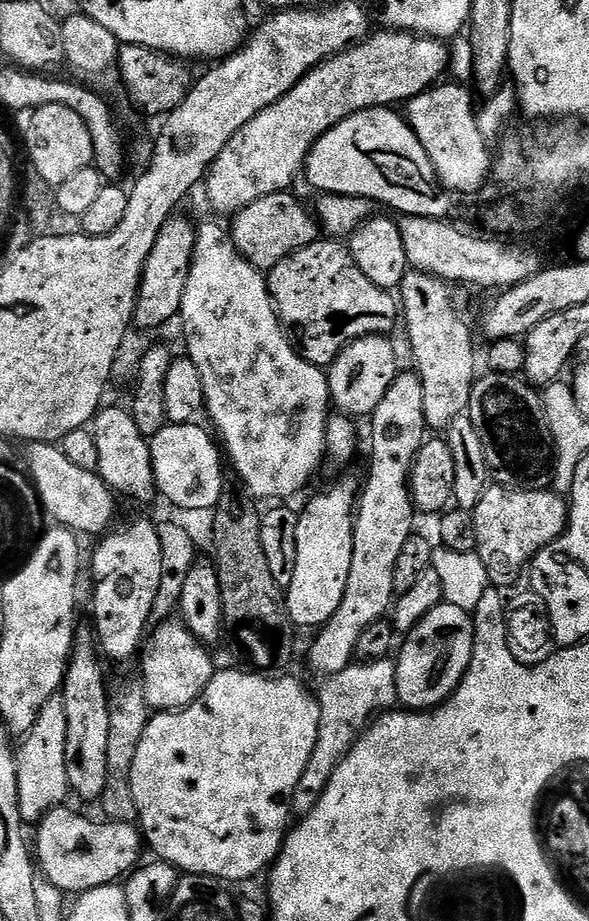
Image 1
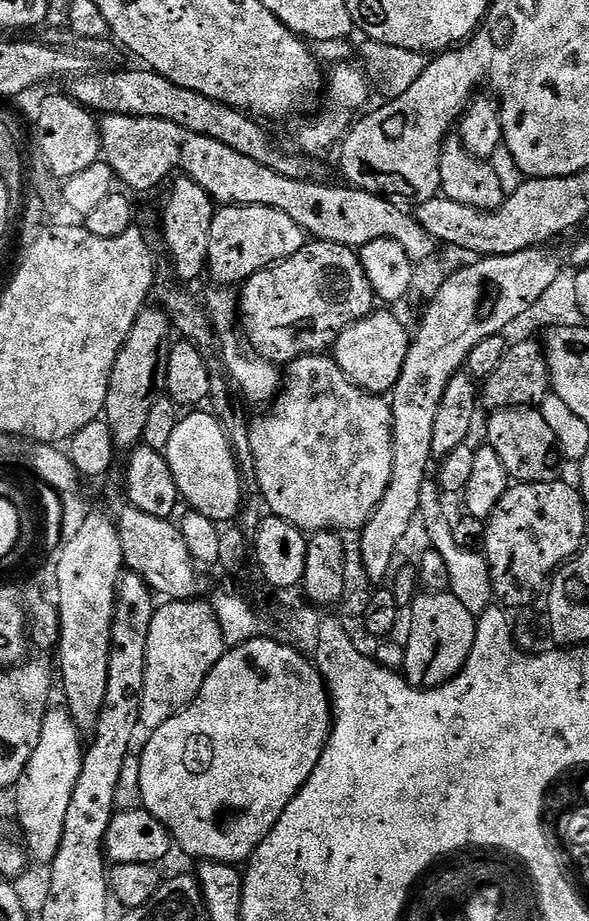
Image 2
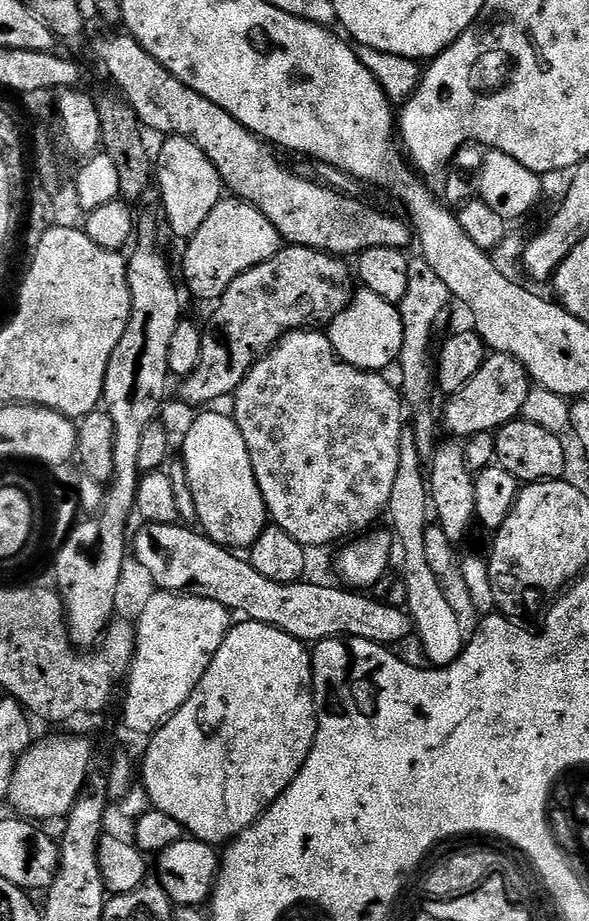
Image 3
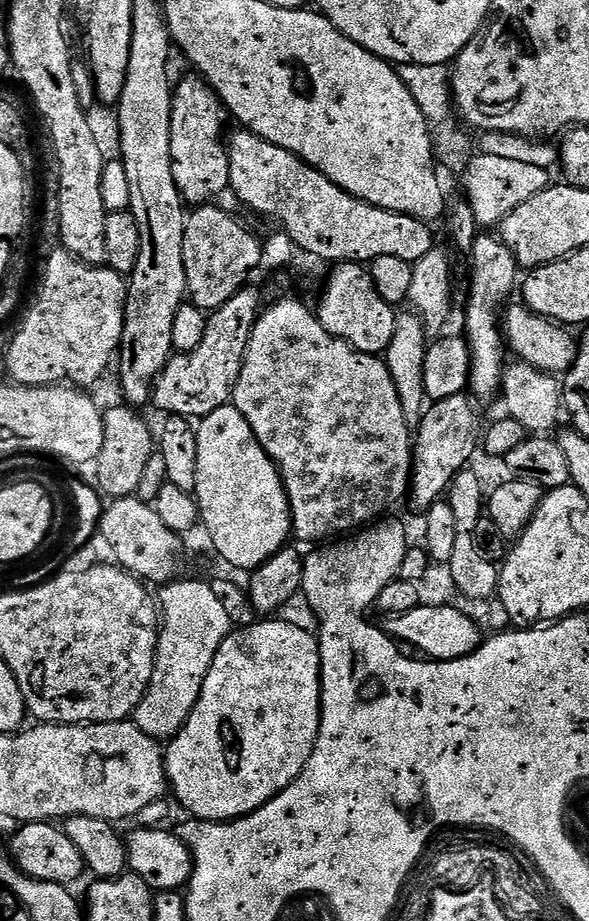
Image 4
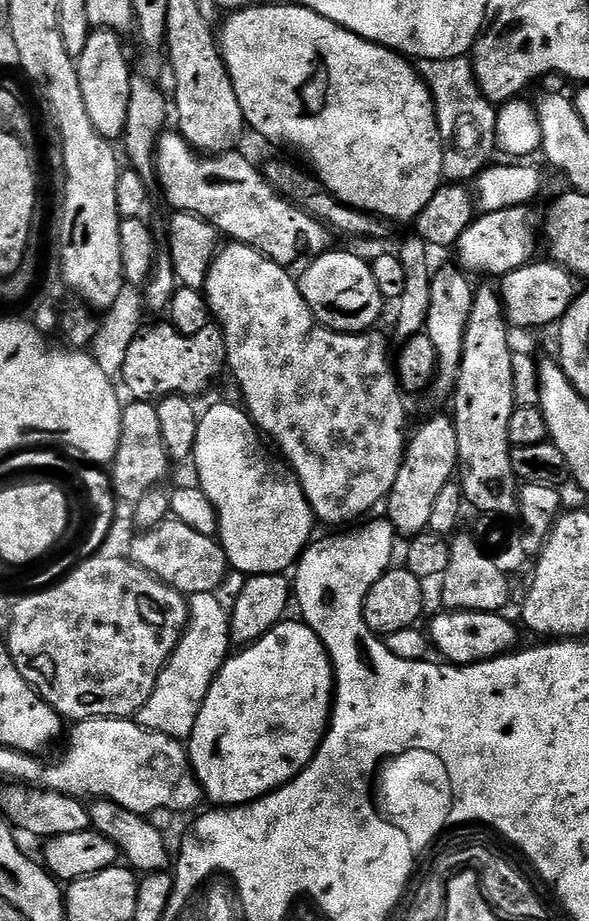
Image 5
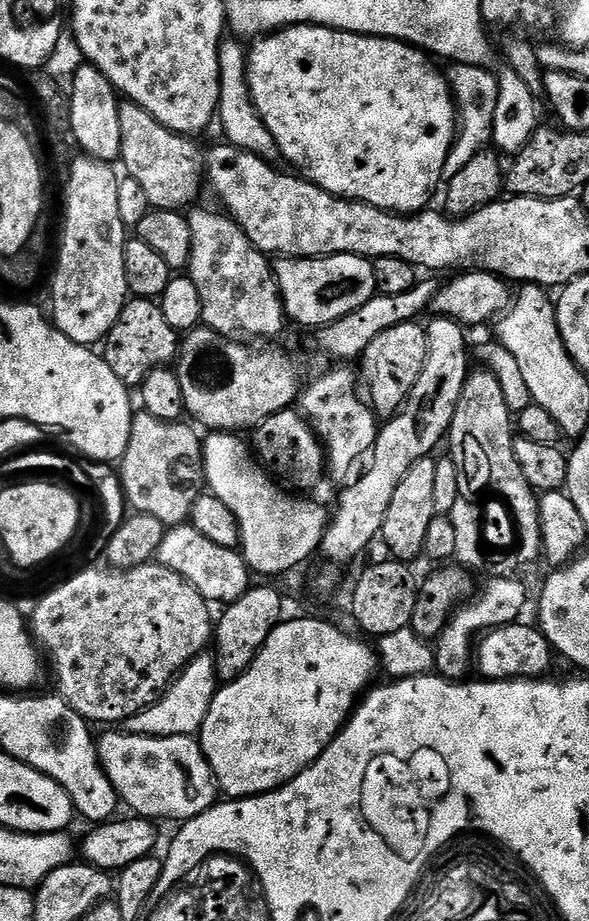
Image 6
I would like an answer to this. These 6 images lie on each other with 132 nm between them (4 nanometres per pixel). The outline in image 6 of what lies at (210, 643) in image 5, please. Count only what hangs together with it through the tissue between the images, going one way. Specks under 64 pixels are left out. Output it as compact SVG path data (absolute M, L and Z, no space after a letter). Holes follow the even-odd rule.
M208 654L196 656L149 708L123 721L123 731L132 736L196 736L202 722L206 722L206 714L214 702L217 687L215 659Z

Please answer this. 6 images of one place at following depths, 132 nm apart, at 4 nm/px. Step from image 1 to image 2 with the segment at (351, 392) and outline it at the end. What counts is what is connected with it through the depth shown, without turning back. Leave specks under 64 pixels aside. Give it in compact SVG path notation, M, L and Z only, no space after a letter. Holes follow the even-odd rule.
M374 310L366 318L354 322L354 326L342 330L334 345L334 359L346 378L350 378L350 382L359 388L373 394L388 394L402 374L410 332L404 329L404 324L398 317L380 311Z

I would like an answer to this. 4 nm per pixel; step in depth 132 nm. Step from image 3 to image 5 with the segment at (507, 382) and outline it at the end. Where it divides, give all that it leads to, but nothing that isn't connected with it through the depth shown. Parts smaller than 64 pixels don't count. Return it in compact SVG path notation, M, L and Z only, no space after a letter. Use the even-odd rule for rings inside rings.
M451 415L432 416L416 433L411 433L404 449L404 461L398 470L398 478L394 478L394 486L390 490L386 501L386 519L392 523L397 537L411 538L429 531L428 523L430 514L434 514L434 502L438 499L438 494L442 494L442 489L453 483L458 472L460 455L458 454L458 434L456 433L456 422Z

